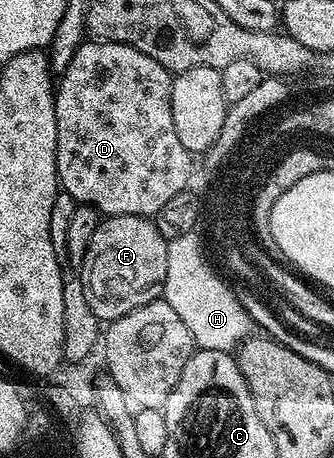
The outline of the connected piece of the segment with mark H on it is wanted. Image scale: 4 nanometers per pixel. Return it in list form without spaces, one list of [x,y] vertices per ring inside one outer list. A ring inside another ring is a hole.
[[[168,243],[167,260],[173,260],[173,264],[167,264],[162,299],[166,300],[169,306],[173,306],[173,310],[177,310],[181,322],[189,326],[189,334],[193,334],[199,348],[228,353],[238,349],[239,345],[252,335],[248,329],[247,316],[241,311],[241,304],[228,295],[226,288],[223,288],[219,281],[214,282],[211,272],[206,273],[206,269],[197,268],[191,270],[187,268],[187,258],[181,260],[173,254],[173,246]]]

